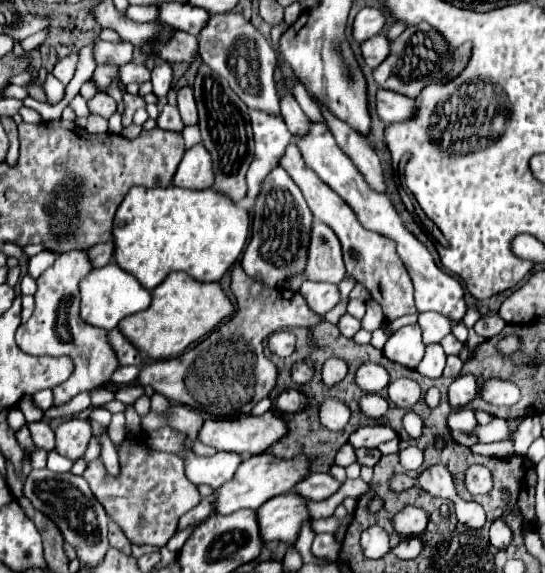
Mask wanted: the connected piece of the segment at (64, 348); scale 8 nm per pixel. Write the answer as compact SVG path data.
M72 250L70 254L58 254L56 262L36 280L38 290L34 294L36 308L26 324L20 324L16 330L16 344L26 354L44 354L44 356L68 356L74 362L72 376L52 388L54 406L70 402L76 394L104 386L110 382L112 372L118 368L114 356L110 356L110 346L106 346L106 332L94 326L86 326L78 314L78 282L92 270L86 252Z

